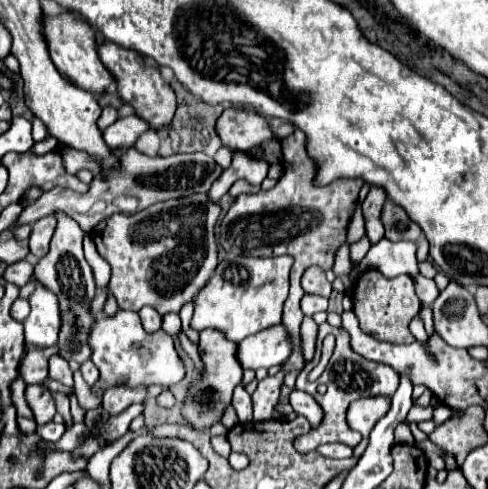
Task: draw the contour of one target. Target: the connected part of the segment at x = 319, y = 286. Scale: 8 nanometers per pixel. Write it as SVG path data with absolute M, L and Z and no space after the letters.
M309 267L303 277L301 277L301 283L303 283L303 289L305 293L311 293L311 295L321 295L321 297L329 297L331 293L331 283L327 281L325 277L325 271L321 267Z

